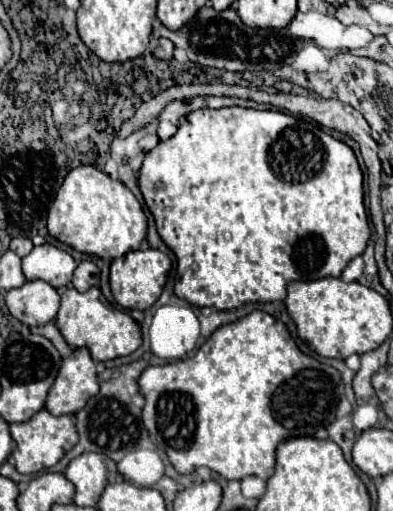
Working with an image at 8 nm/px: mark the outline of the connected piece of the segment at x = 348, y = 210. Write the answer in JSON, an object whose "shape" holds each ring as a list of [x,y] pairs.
{"shape":[[[201,108],[191,114],[187,114],[187,120],[179,126],[177,134],[171,136],[165,142],[159,142],[151,152],[145,154],[143,166],[137,174],[139,178],[139,190],[145,198],[147,208],[155,216],[157,232],[161,240],[173,250],[177,256],[177,284],[175,284],[175,294],[179,298],[185,298],[193,306],[211,306],[219,310],[231,310],[239,308],[245,302],[271,302],[271,300],[285,300],[287,296],[287,284],[295,280],[319,280],[327,276],[341,276],[343,268],[355,258],[361,256],[371,232],[369,232],[369,222],[365,214],[365,204],[363,204],[363,174],[357,164],[357,158],[353,150],[325,134],[313,120],[311,124],[297,118],[289,116],[285,112],[277,110],[265,110],[257,112],[251,108]]]}

